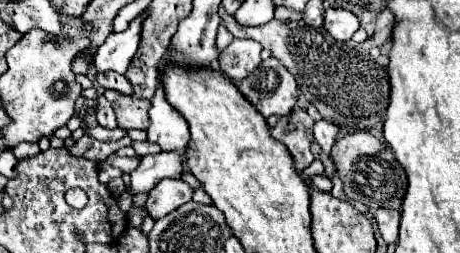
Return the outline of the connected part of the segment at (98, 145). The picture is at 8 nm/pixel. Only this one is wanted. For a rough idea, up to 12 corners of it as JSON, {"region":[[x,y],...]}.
{"region":[[126,135],[118,141],[93,140],[84,158],[101,163],[120,148],[131,146]]}

